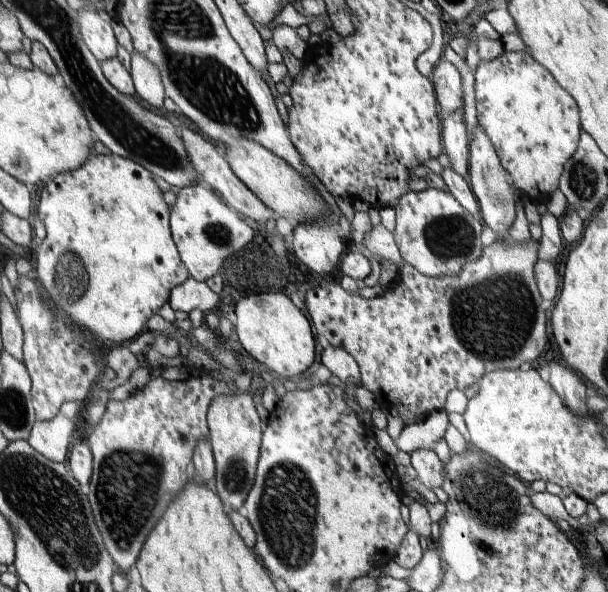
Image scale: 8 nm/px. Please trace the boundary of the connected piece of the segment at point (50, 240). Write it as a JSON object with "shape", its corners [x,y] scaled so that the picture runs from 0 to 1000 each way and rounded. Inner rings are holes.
{"shape":[[[158,260],[151,262],[151,269],[145,269],[145,275],[138,275],[138,282],[132,282],[128,289],[112,289],[112,292],[92,296],[89,302],[74,309],[66,333],[63,367],[72,380],[76,400],[63,416],[61,426],[54,434],[54,458],[61,463],[61,470],[66,471],[66,478],[71,478],[72,488],[79,492],[79,502],[86,505],[86,512],[92,512],[94,522],[105,525],[112,532],[112,539],[122,542],[135,557],[145,559],[158,576],[164,576],[174,584],[188,581],[211,583],[229,566],[237,566],[238,561],[245,559],[243,546],[250,546],[250,539],[257,539],[257,532],[263,532],[263,525],[270,525],[270,519],[276,519],[280,492],[286,485],[299,481],[303,475],[314,468],[288,410],[286,392],[280,378],[283,353],[270,343],[266,323],[257,313],[250,291],[243,289],[235,279],[220,275],[217,269],[194,265],[191,260]]]}

